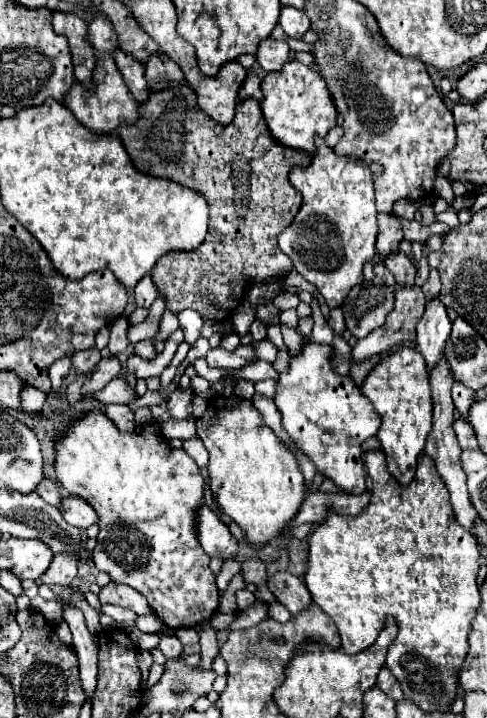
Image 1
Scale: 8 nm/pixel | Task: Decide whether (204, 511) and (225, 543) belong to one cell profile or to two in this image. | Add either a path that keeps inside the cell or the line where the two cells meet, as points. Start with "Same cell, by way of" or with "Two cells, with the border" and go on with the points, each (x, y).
Same cell, by way of (206, 532)

